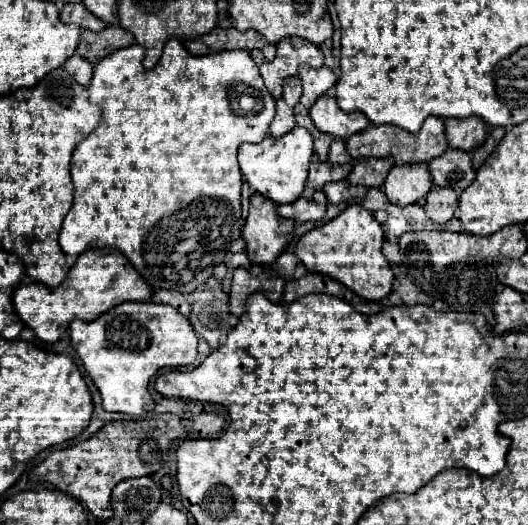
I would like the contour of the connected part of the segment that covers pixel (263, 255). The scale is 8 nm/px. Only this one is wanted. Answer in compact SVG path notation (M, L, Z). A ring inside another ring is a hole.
M259 193L251 195L243 239L251 263L273 263L283 253L289 239L281 231L281 217L275 213L275 203L271 203L271 199Z

